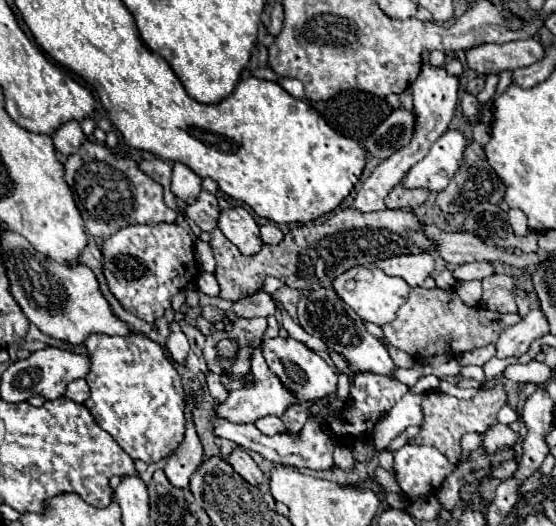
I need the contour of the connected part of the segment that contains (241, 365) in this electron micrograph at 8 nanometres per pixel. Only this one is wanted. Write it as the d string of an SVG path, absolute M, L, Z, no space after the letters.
M243 348L241 354L239 354L239 360L231 366L231 372L233 372L235 376L241 376L241 374L245 374L247 370L251 370L251 368L249 368L249 352L251 352L251 348Z

